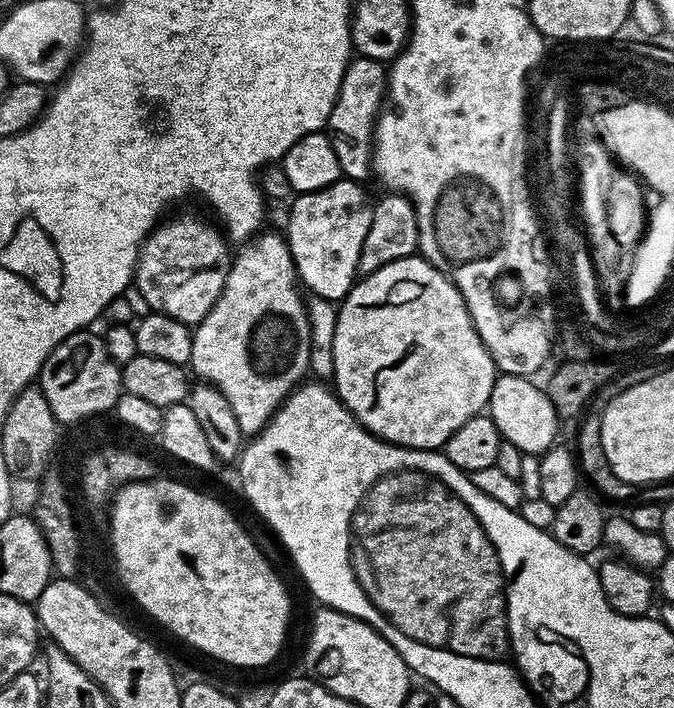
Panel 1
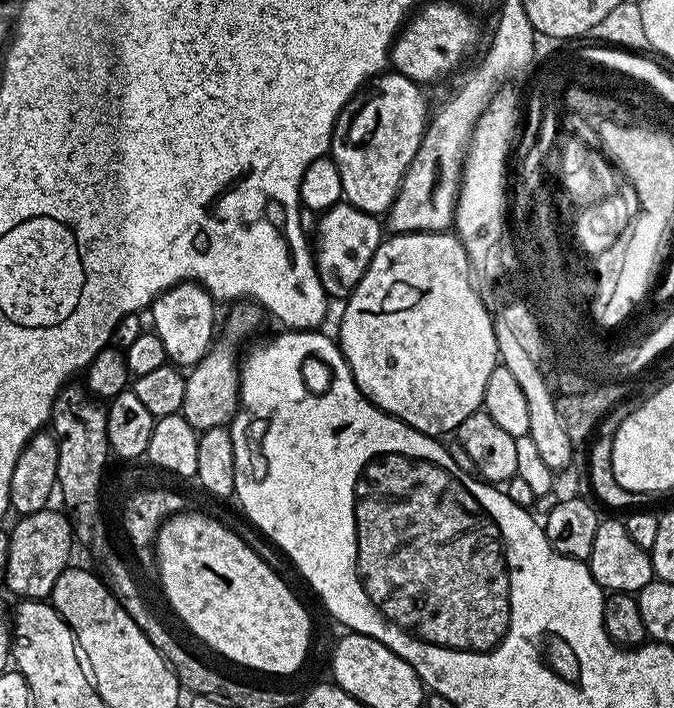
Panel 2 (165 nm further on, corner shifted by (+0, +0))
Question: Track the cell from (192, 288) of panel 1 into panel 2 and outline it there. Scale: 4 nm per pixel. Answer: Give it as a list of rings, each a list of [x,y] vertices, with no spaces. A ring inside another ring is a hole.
[[[185,282],[167,288],[150,307],[154,312],[155,333],[162,338],[162,346],[166,346],[169,361],[181,369],[190,370],[214,343],[212,331],[215,328],[217,331],[218,328],[217,301],[212,299],[211,294],[201,284]]]

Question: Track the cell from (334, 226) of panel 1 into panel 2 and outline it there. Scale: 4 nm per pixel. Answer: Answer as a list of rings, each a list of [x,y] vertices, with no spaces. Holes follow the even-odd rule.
[[[347,202],[326,209],[319,217],[314,229],[314,263],[320,274],[322,286],[329,297],[351,296],[378,250],[382,239],[380,228],[382,232],[382,224],[377,217],[358,210]]]

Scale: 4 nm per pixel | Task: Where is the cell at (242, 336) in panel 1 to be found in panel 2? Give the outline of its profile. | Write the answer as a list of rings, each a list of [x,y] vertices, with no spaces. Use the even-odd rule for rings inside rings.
[[[240,302],[228,316],[228,321],[223,321],[224,337],[217,339],[207,354],[190,369],[186,376],[186,398],[182,398],[180,412],[190,422],[190,426],[197,433],[205,432],[211,428],[222,428],[231,425],[233,416],[240,406],[240,370],[241,361],[236,360],[236,347],[247,336],[252,336],[260,328],[260,323],[266,320],[266,313],[255,302]]]

